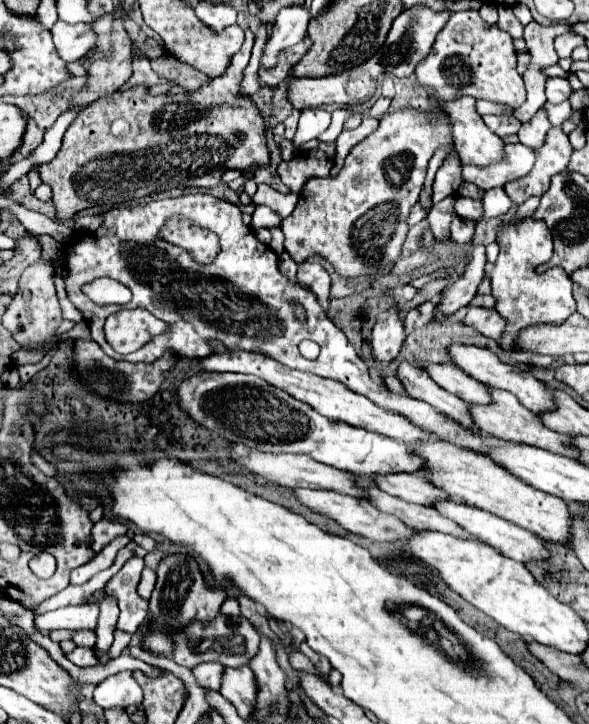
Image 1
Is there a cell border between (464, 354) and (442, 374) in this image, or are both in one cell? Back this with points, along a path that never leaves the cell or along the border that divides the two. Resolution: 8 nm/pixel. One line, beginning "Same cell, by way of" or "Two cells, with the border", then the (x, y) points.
Two cells, with the border (454, 364), (464, 373), (477, 379), (480, 383), (484, 383), (489, 388)

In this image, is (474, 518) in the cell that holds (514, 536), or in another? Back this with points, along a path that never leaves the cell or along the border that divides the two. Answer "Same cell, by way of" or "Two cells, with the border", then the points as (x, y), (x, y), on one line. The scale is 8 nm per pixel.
Same cell, by way of (495, 526)

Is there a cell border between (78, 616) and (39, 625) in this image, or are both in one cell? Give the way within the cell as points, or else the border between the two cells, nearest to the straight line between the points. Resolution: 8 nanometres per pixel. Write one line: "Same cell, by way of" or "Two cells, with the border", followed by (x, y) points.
Same cell, by way of (58, 619)

